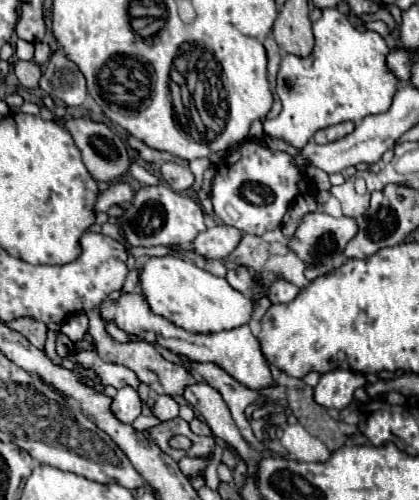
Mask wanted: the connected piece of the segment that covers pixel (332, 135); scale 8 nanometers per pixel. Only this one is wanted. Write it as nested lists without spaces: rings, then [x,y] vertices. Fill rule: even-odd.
[[[345,121],[345,123],[339,123],[339,125],[331,125],[331,127],[325,127],[325,129],[319,129],[315,133],[315,143],[323,145],[323,143],[331,143],[331,141],[337,141],[341,137],[345,137],[347,133],[351,133],[355,129],[355,125],[351,121]]]

